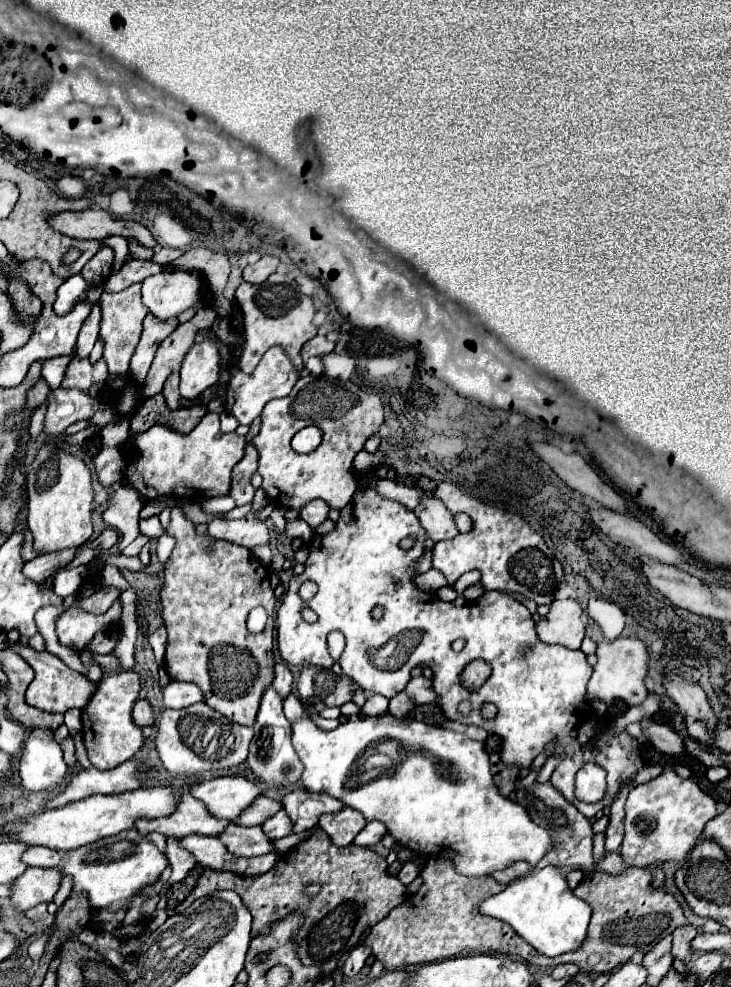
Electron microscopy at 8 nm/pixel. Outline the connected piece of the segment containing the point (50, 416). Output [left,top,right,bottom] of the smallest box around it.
[44,389,98,437]

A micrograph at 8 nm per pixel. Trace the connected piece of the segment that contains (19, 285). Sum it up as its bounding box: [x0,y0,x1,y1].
[10,279,42,321]

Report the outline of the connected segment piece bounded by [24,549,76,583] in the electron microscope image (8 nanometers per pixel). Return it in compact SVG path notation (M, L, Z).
M66 549L62 553L50 553L50 555L34 557L32 561L24 563L24 573L30 581L44 583L56 569L66 567L72 561L74 553L76 553L76 549Z

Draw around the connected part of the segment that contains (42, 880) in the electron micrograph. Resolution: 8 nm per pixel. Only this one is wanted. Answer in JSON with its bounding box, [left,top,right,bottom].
[12,867,62,911]

